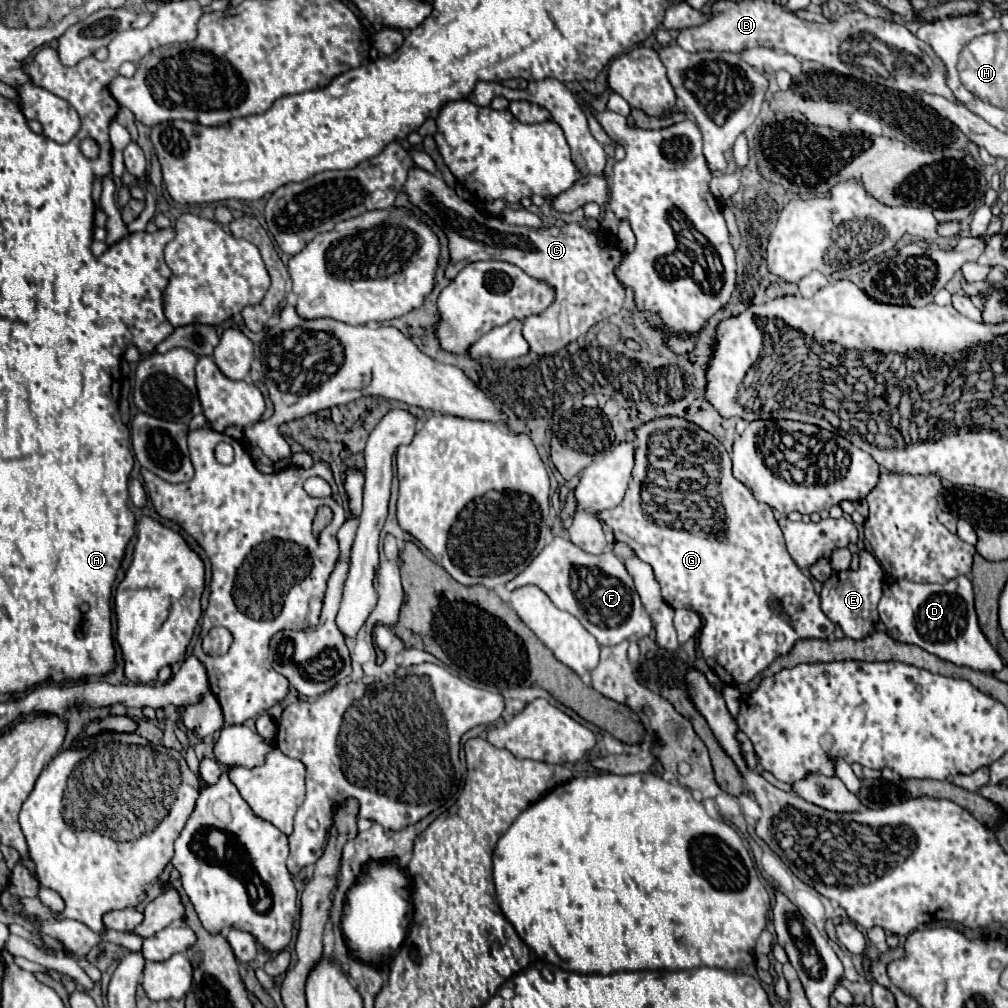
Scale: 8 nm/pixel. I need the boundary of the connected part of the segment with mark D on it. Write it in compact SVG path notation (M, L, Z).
M958 576L946 584L916 584L910 580L894 580L880 598L878 614L886 624L886 634L898 642L916 644L942 660L980 672L994 674L1004 668L1000 654L992 648L978 626L972 584L966 576Z

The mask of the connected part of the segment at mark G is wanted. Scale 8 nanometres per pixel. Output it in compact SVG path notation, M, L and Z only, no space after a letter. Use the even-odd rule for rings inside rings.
M658 418L658 420L652 420L652 424L648 424L644 428L640 426L636 432L638 432L640 442L636 448L636 466L634 466L634 476L630 480L628 492L626 492L624 500L614 510L598 512L598 518L610 530L614 530L616 538L630 544L630 548L636 552L636 556L640 560L648 562L654 568L656 580L660 582L660 588L662 588L662 598L672 608L684 606L684 608L692 608L694 612L700 614L700 618L702 618L700 650L702 650L708 666L720 676L720 680L724 684L734 684L734 686L744 684L744 682L752 680L758 672L762 672L774 658L778 658L780 654L786 654L798 638L832 638L832 632L834 632L832 620L822 612L820 598L814 592L810 578L790 558L784 538L782 538L782 530L776 524L776 518L772 514L772 508L768 504L760 504L754 498L754 494L732 476L732 460L730 460L730 454L726 452L726 448L714 436L710 436L706 430L686 422L682 418Z

